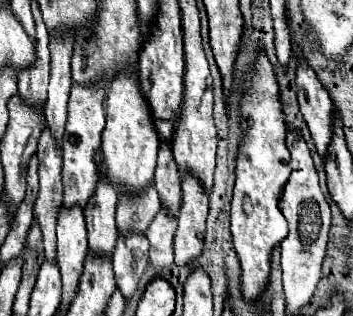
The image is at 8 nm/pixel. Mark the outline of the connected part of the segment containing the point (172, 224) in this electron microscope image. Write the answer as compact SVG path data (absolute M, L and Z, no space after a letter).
M165 207L159 209L145 235L151 243L151 263L157 267L173 265L173 237L175 237L177 221Z

